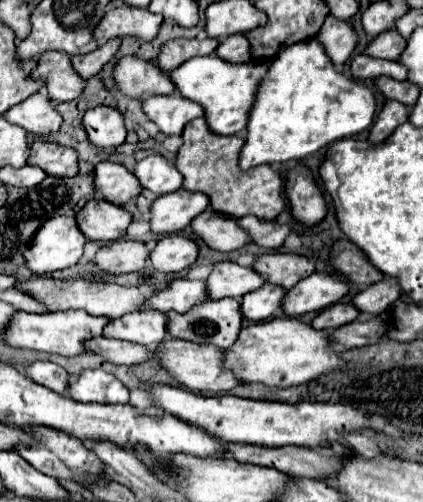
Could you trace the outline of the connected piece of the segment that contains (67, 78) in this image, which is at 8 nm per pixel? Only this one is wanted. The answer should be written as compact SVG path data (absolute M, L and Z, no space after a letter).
M55 50L41 54L37 68L33 70L31 76L43 78L47 82L47 94L55 102L75 100L87 84L75 72L75 68L71 64L71 56L67 56L65 52L55 52Z

